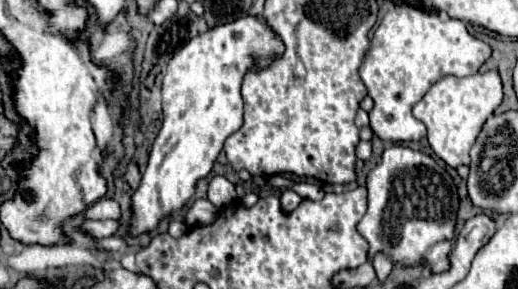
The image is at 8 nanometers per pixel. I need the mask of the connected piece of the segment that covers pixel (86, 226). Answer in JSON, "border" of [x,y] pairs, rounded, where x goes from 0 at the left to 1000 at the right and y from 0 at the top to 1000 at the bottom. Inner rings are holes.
{"border":[[[164,761],[153,782],[153,796],[172,810],[172,817],[180,817],[180,824],[207,824],[207,817],[214,817],[226,796],[226,768],[222,761],[191,761],[191,768]]]}

